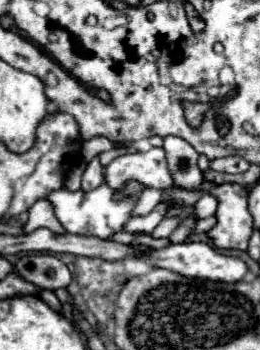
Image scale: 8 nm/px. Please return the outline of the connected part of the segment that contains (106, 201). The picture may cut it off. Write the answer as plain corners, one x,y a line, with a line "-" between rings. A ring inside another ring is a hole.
130,181
124,189
122,199
114,199
114,191
102,183
98,189
92,191
68,191
68,189
58,189
58,191
50,191
50,195
46,195
46,199
52,203
54,207
54,215
56,219
62,223
62,227
68,233
76,233
76,235
94,235
100,239
110,237
116,231
122,231
122,225
130,219
130,211
140,195
144,187
140,183

